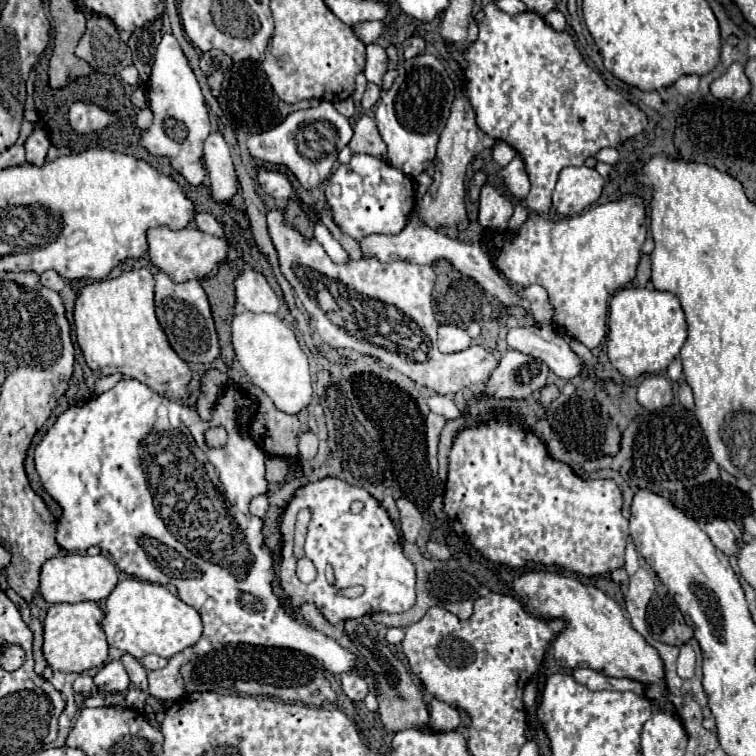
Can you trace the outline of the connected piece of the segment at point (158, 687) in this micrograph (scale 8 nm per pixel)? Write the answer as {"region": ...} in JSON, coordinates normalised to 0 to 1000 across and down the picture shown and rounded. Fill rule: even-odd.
{"region":[[[235,864],[230,866],[217,885],[198,888],[196,890],[196,919],[204,919],[212,927],[233,927],[238,925],[246,911],[243,911],[243,898],[238,893],[238,882],[243,877],[243,866]]]}

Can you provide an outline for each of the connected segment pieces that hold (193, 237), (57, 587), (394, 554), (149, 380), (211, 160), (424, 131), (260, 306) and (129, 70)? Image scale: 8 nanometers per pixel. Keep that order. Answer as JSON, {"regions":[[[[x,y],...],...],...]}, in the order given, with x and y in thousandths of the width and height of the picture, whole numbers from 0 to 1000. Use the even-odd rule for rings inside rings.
{"regions":[[[[204,300],[196,306],[196,340],[198,345],[217,358],[230,374],[251,372],[251,369],[270,369],[286,361],[288,351],[296,348],[302,337],[302,321],[267,308],[259,300],[246,300],[246,303],[225,303],[225,300]]],[[[90,731],[63,739],[53,753],[53,787],[63,798],[106,798],[106,795],[138,795],[156,771],[153,750],[138,734],[106,734]]],[[[429,631],[423,636],[405,639],[392,647],[389,657],[376,671],[370,687],[370,710],[373,710],[373,742],[370,742],[370,774],[386,803],[399,803],[402,798],[415,798],[421,808],[434,819],[434,824],[444,827],[458,819],[474,819],[479,813],[511,808],[511,811],[534,811],[548,795],[548,774],[550,755],[548,747],[534,737],[529,726],[529,713],[524,697],[513,681],[513,676],[479,644],[466,644],[444,631]],[[466,663],[481,663],[481,676],[468,681],[463,676]],[[397,673],[413,673],[413,687],[407,692],[402,734],[418,750],[418,766],[413,771],[399,771],[392,763],[392,739],[386,734],[389,716],[389,692]],[[431,747],[439,747],[444,761],[444,774],[434,774],[431,769]],[[479,774],[481,784],[474,792],[460,792],[447,787],[450,779]]],[[[185,353],[167,358],[159,366],[114,377],[98,401],[98,438],[114,483],[124,493],[161,493],[225,528],[243,528],[249,522],[254,491],[230,467],[206,422],[204,366],[198,356]]],[[[278,176],[278,181],[270,189],[270,210],[278,226],[280,261],[286,266],[304,266],[315,253],[312,247],[315,242],[312,242],[312,226],[307,218],[304,197],[294,176]]],[[[569,70],[532,81],[532,97],[503,128],[497,139],[497,163],[508,189],[513,192],[513,213],[537,234],[553,234],[574,213],[577,192],[593,160],[601,128],[603,110],[595,104],[585,81]]],[[[325,356],[312,372],[312,398],[336,414],[365,414],[370,406],[370,396],[362,382],[354,377],[352,366],[344,358]]],[[[164,89],[164,94],[159,97],[159,102],[161,102],[161,107],[164,110],[169,110],[169,112],[175,112],[175,115],[183,115],[185,112],[185,99],[183,99],[183,94],[180,94],[180,89]]]]}

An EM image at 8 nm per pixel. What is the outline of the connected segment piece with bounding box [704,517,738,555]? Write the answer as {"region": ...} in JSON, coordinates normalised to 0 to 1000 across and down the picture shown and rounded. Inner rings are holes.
{"region":[[[939,687],[931,692],[931,702],[937,705],[937,710],[942,713],[942,718],[955,726],[960,734],[976,729],[976,721],[974,721],[974,710],[971,705],[966,702],[966,697],[960,694],[958,687]]]}

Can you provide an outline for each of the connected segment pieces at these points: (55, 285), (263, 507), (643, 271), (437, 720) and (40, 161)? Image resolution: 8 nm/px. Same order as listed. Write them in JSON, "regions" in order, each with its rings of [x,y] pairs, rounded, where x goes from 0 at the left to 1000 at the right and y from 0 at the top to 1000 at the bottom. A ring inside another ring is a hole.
{"regions":[[[[58,358],[53,366],[56,366],[56,377],[63,382],[79,385],[85,380],[85,369],[74,358]]],[[[341,655],[331,663],[331,679],[339,684],[349,684],[349,679],[354,676],[354,657],[352,655]]],[[[849,337],[836,377],[839,380],[852,380],[857,374],[857,369],[860,369],[860,337]]],[[[571,925],[569,927],[569,962],[579,967],[603,967],[608,959],[606,938],[595,935],[587,927]]],[[[45,173],[37,187],[32,189],[34,194],[34,213],[42,218],[58,218],[61,216],[61,202],[66,197],[66,184],[58,173]]]]}

